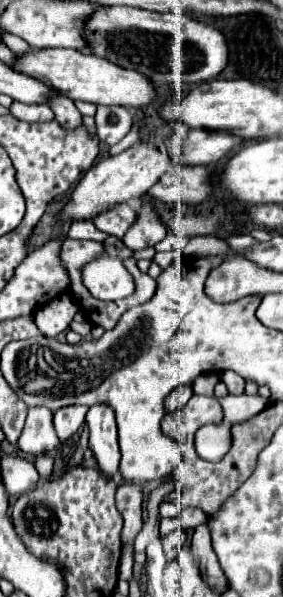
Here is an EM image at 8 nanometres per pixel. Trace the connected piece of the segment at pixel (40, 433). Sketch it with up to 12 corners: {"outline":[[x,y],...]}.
{"outline":[[32,407],[18,449],[30,459],[58,447],[52,411]]}

